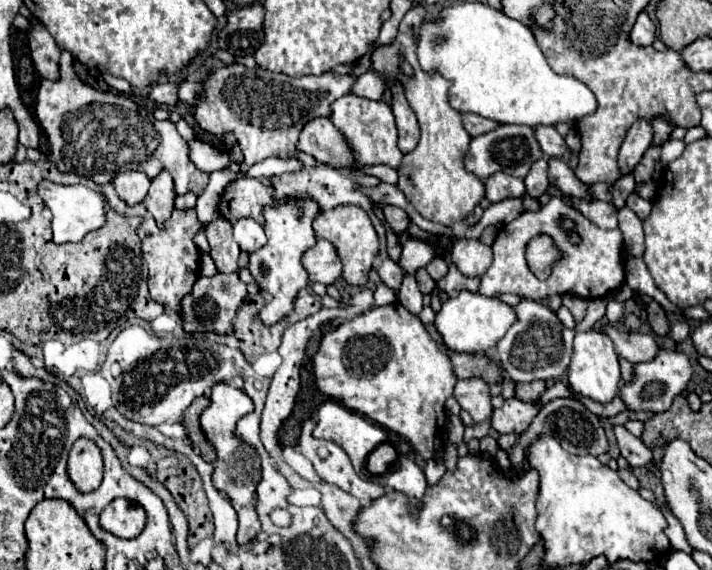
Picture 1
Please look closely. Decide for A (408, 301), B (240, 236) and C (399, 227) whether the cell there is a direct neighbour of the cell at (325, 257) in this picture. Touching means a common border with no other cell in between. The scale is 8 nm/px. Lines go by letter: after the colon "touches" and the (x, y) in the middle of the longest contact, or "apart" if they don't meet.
A: apart
B: apart
C: apart

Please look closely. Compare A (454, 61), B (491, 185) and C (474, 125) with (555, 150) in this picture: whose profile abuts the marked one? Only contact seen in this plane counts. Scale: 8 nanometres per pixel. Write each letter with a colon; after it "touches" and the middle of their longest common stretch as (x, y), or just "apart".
A: touches (544, 125)
B: apart
C: apart

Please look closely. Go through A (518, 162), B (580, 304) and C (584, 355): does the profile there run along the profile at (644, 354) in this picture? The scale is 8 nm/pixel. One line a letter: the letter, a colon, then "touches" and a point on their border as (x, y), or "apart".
A: apart
B: apart
C: touches (611, 342)

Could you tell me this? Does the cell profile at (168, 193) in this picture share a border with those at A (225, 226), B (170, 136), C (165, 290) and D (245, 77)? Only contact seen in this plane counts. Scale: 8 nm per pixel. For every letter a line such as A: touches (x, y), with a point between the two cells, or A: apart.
A: apart
B: touches (171, 178)
C: touches (164, 222)
D: apart

